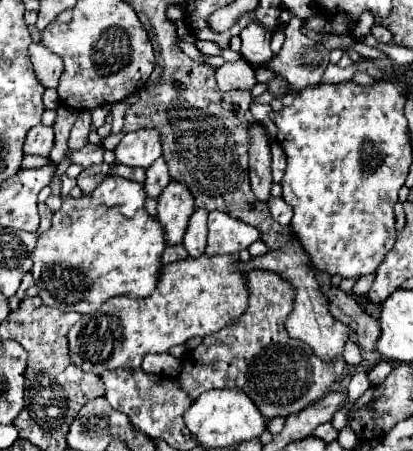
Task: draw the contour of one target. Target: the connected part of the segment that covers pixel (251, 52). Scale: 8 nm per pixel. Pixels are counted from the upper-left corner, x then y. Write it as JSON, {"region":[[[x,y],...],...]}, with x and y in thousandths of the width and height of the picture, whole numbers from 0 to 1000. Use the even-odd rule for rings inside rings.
{"region":[[[605,51],[600,60],[591,60],[581,69],[581,86],[586,86],[581,118],[591,126],[610,126],[615,149],[639,149],[644,135],[654,135],[654,126],[663,126],[659,109],[654,109],[654,78],[659,73],[625,51]]]}

